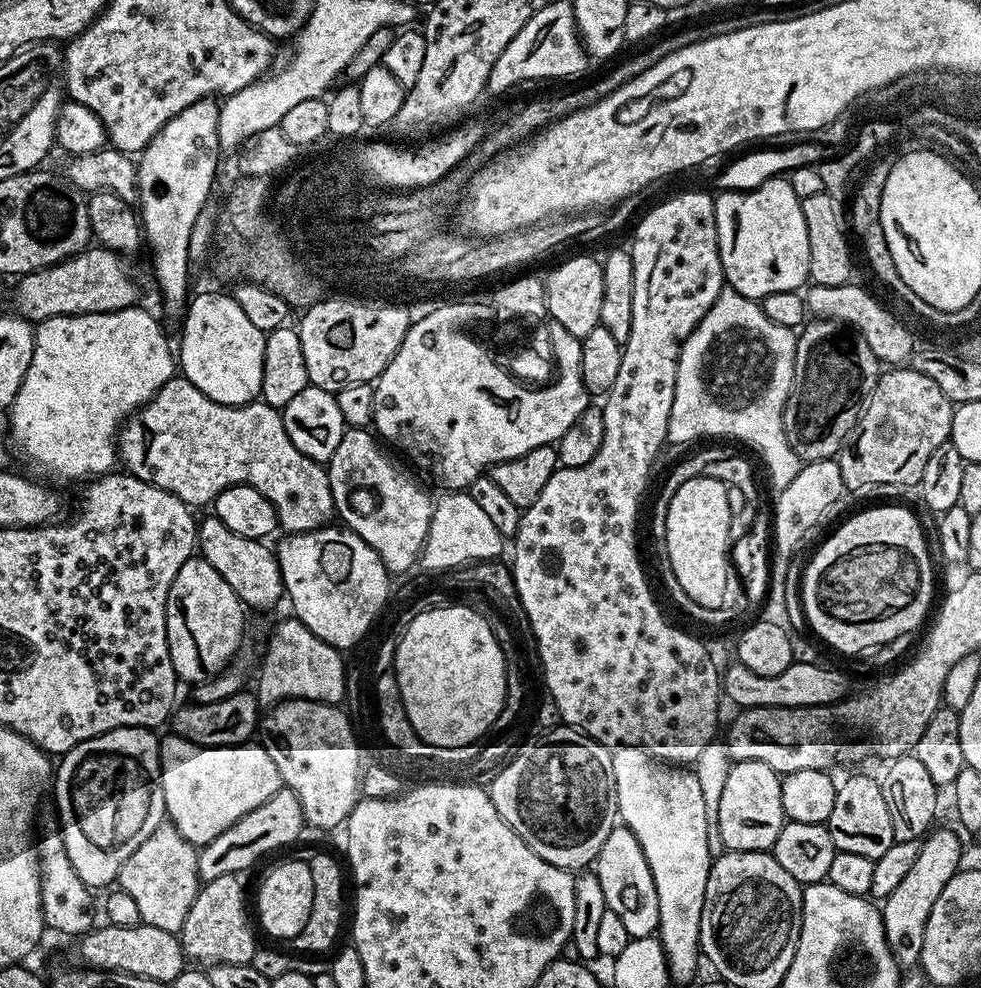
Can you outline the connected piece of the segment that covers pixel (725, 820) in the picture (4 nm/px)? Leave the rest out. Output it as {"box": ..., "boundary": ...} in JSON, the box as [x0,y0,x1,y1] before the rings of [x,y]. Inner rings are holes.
{"box":[718,761,786,852],"boundary":[[[735,761],[726,774],[726,786],[718,802],[718,830],[725,849],[734,852],[767,852],[778,838],[786,817],[782,810],[781,773],[766,762]]]}

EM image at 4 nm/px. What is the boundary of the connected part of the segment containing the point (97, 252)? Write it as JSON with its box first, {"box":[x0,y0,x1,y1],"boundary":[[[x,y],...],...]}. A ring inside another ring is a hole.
{"box":[12,246,140,322],"boundary":[[[92,246],[77,256],[69,256],[60,264],[51,264],[37,272],[27,272],[15,281],[16,293],[12,296],[15,315],[24,317],[29,322],[48,320],[52,316],[81,316],[87,312],[123,313],[137,303],[136,295],[140,288],[132,277],[132,272],[123,264],[116,252],[101,246]]]}

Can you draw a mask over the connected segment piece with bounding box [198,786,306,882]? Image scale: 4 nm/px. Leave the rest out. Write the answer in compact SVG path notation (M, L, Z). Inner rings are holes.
M283 786L270 798L270 802L262 802L258 810L250 810L246 818L234 822L230 830L222 830L214 842L203 845L198 852L198 874L201 881L207 882L214 878L222 878L222 874L244 874L255 860L263 858L267 852L275 848L284 848L292 844L300 836L300 831L305 831L306 825L302 806L294 794L294 790Z

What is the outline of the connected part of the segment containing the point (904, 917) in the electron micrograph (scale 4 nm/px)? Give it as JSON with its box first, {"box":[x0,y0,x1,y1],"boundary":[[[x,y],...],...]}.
{"box":[882,827,964,969],"boundary":[[[937,827],[923,837],[920,853],[914,866],[907,872],[906,878],[882,902],[882,915],[884,918],[884,933],[886,942],[894,954],[901,969],[919,965],[922,938],[926,938],[926,922],[930,918],[930,910],[934,910],[934,902],[938,902],[938,894],[946,890],[946,882],[954,878],[961,871],[960,855],[964,848],[960,845],[959,831],[951,832],[948,828]]]}

